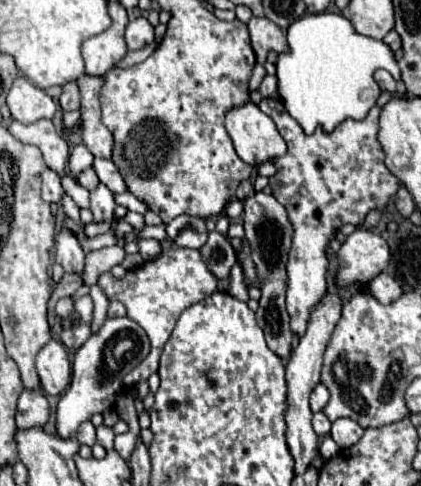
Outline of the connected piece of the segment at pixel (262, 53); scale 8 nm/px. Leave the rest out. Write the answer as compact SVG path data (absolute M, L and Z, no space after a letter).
M254 16L248 22L248 30L250 30L252 48L254 48L258 64L264 64L268 52L272 52L272 50L278 54L288 52L286 34L276 24L270 24L270 20Z

